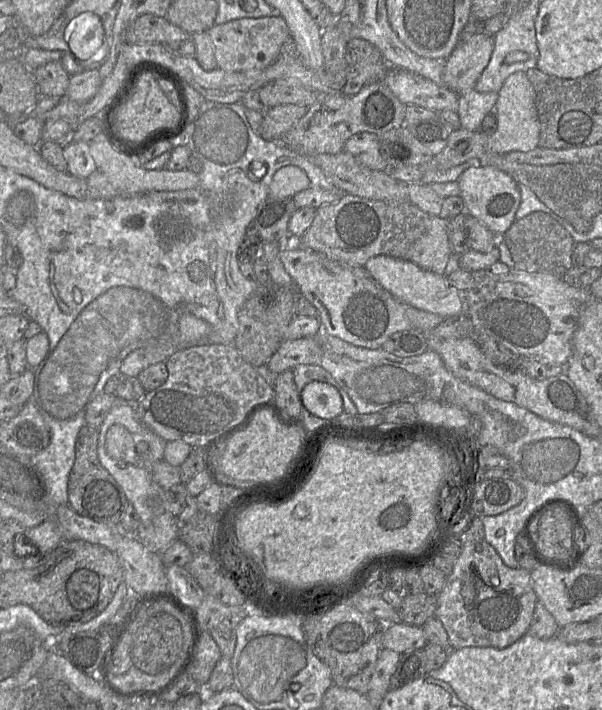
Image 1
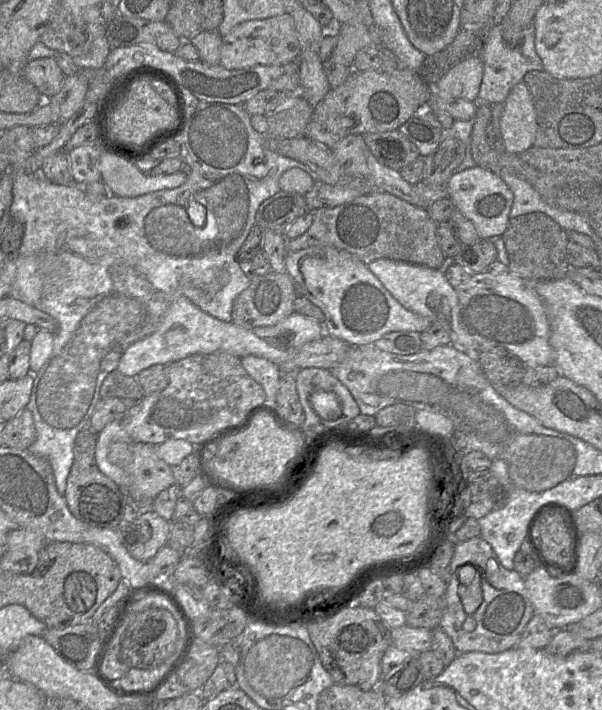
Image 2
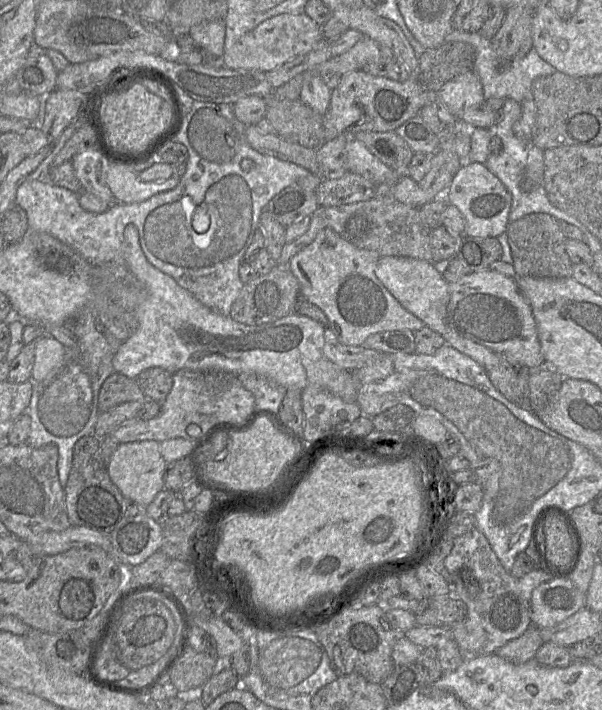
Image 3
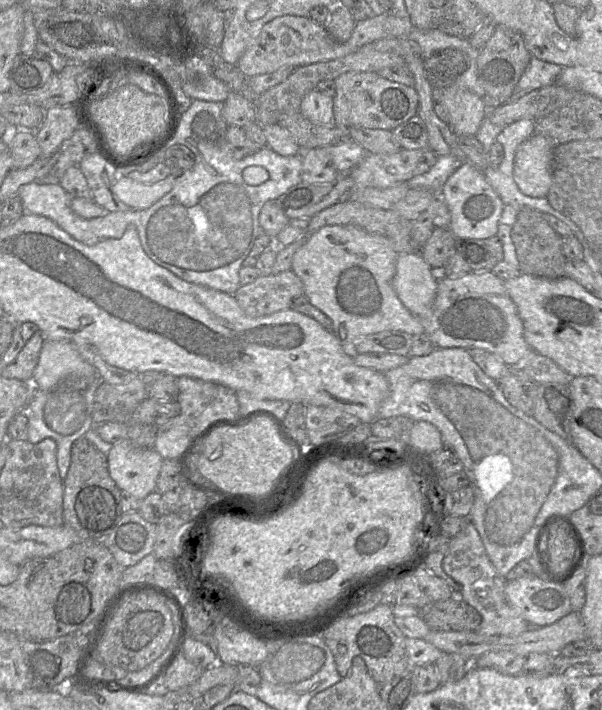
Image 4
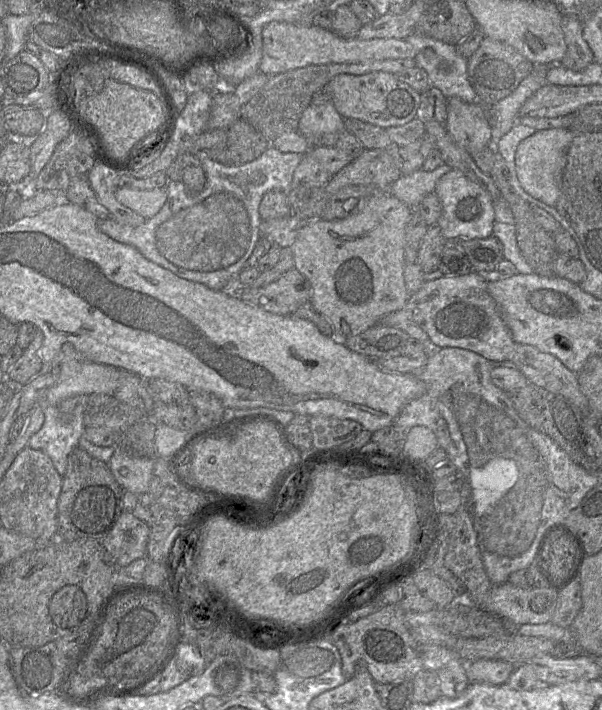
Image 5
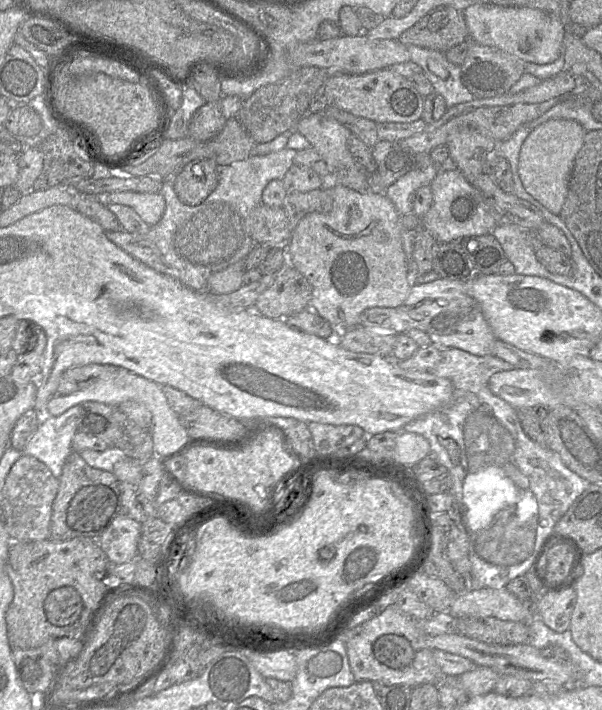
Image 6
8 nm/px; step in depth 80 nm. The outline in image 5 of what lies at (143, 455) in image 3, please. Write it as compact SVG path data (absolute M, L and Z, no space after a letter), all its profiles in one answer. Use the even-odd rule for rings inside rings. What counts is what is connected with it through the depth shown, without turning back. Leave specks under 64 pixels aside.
M117 447L108 462L120 487L137 495L148 492L154 465L154 457L132 456Z

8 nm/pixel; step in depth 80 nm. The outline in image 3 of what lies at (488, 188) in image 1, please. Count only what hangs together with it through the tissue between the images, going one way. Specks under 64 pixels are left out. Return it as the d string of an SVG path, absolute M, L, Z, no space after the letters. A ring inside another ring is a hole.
M469 162L462 166L453 177L442 195L450 205L455 206L466 220L467 237L497 238L507 231L508 216L511 209L511 195L484 164Z

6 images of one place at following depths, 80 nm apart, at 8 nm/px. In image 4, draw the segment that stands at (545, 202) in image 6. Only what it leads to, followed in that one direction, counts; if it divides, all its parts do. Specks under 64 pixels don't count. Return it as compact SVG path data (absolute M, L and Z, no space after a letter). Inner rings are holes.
M533 134L518 146L514 180L523 194L546 198L552 183L553 151L557 145L547 136Z

